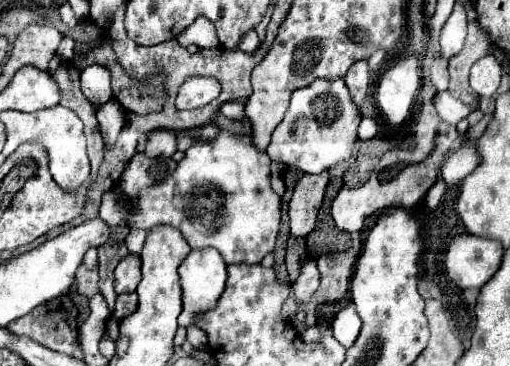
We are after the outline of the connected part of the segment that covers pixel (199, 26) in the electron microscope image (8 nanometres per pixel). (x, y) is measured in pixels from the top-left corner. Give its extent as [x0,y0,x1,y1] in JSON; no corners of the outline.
[177,17,217,47]

